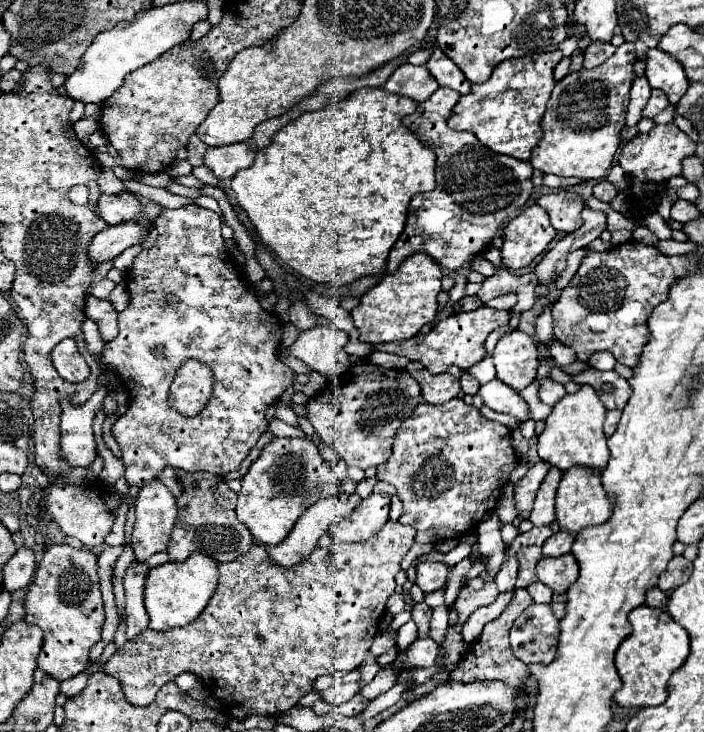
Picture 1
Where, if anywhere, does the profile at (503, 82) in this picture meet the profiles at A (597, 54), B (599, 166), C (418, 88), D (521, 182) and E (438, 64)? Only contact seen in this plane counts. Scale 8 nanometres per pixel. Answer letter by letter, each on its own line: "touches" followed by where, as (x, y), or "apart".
A: apart
B: touches (541, 120)
C: apart
D: touches (477, 137)
E: touches (469, 92)

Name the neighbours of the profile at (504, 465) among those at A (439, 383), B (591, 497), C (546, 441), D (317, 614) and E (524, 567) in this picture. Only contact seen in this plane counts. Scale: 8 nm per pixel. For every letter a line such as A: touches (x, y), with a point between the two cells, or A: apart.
A: touches (439, 403)
B: apart
C: apart
D: touches (410, 526)
E: apart

